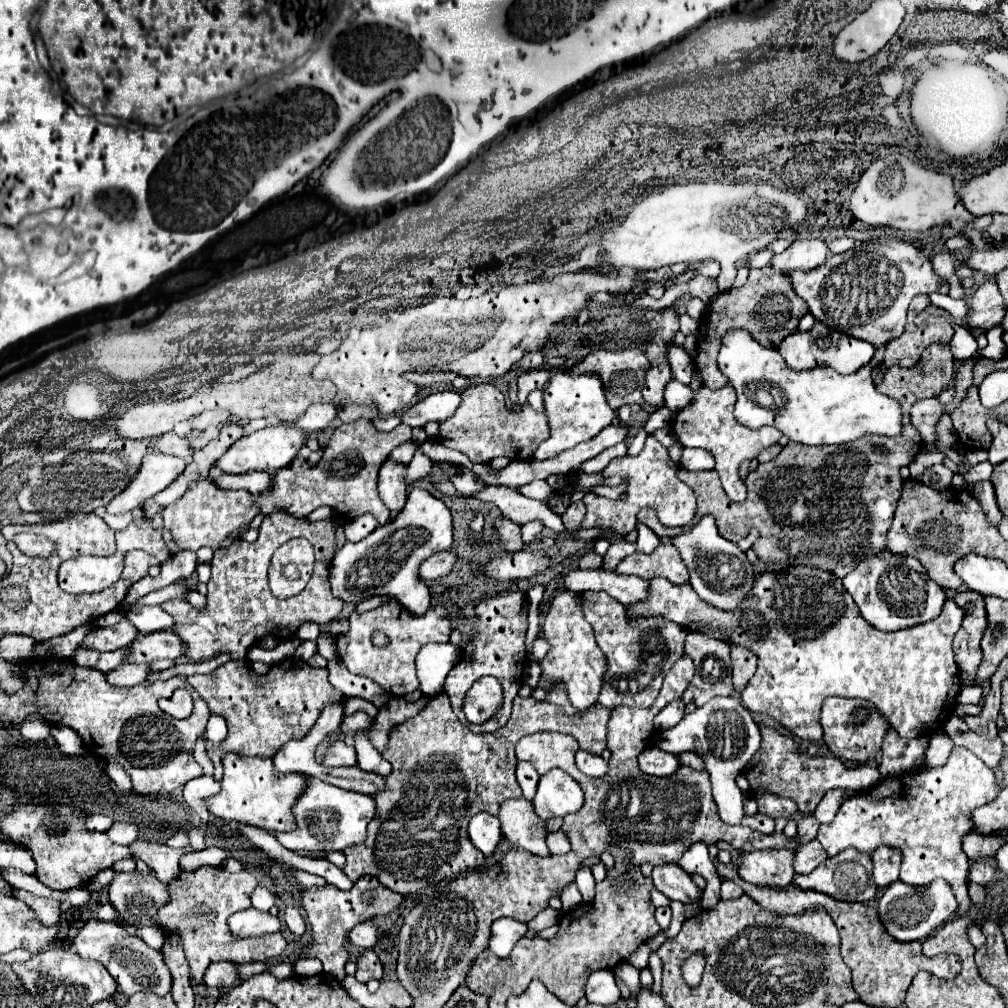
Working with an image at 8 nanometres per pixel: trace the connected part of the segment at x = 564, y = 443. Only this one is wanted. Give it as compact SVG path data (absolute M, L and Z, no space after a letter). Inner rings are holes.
M561 370L561 372L553 374L553 378L549 380L543 400L545 400L545 414L549 420L551 436L549 436L549 440L541 442L541 446L537 448L537 452L535 452L537 460L557 456L559 452L563 452L579 442L591 440L615 418L611 406L605 400L603 382L597 374L577 374L575 376L571 370Z

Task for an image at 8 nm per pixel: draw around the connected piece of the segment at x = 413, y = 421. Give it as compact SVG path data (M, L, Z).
M437 392L427 396L425 400L417 402L409 410L403 412L403 422L415 426L425 426L427 422L443 422L453 416L455 408L459 406L461 396L457 392Z

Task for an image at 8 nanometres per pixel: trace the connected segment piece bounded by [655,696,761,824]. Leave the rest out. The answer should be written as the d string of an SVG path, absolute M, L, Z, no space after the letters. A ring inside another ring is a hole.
M735 696L711 698L701 708L693 710L691 714L685 714L685 718L677 726L659 732L655 738L655 744L667 752L681 754L685 750L691 750L703 758L705 768L711 776L713 798L715 798L719 816L727 824L741 824L741 820L745 818L743 792L737 788L735 778L745 770L747 762L757 752L759 742L761 742L761 734L751 712Z

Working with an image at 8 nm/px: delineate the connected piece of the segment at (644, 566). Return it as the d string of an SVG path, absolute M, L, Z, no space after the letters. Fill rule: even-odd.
M659 544L651 554L633 552L631 556L625 556L617 570L619 574L635 574L639 578L669 578L669 582L675 584L687 584L689 572L687 566L679 554L679 550L673 544Z

